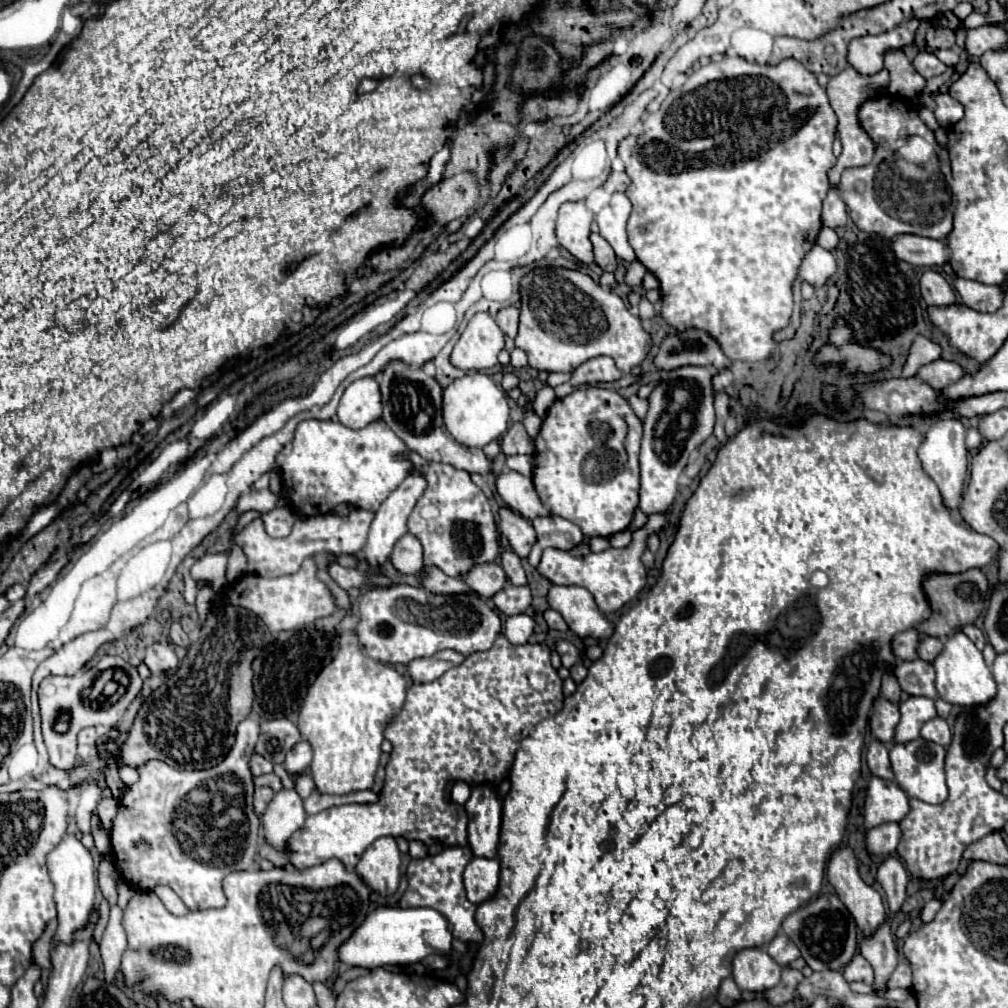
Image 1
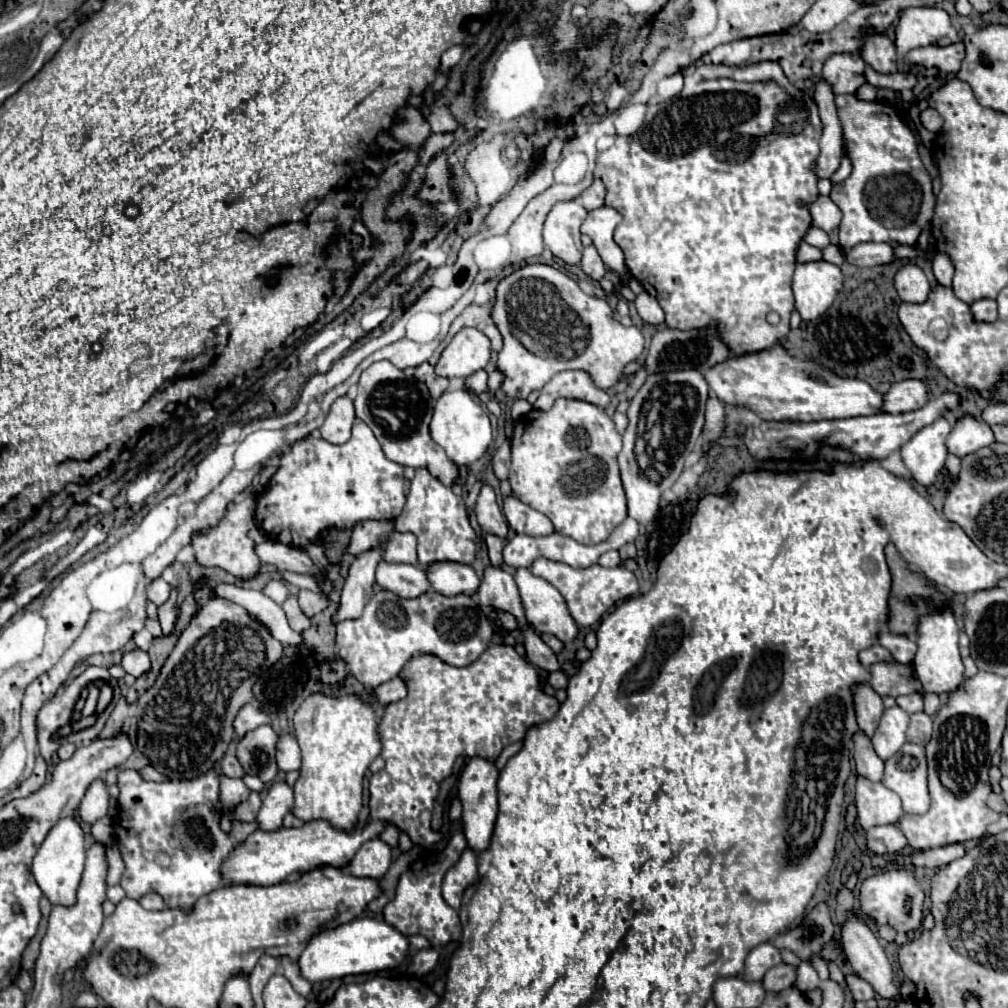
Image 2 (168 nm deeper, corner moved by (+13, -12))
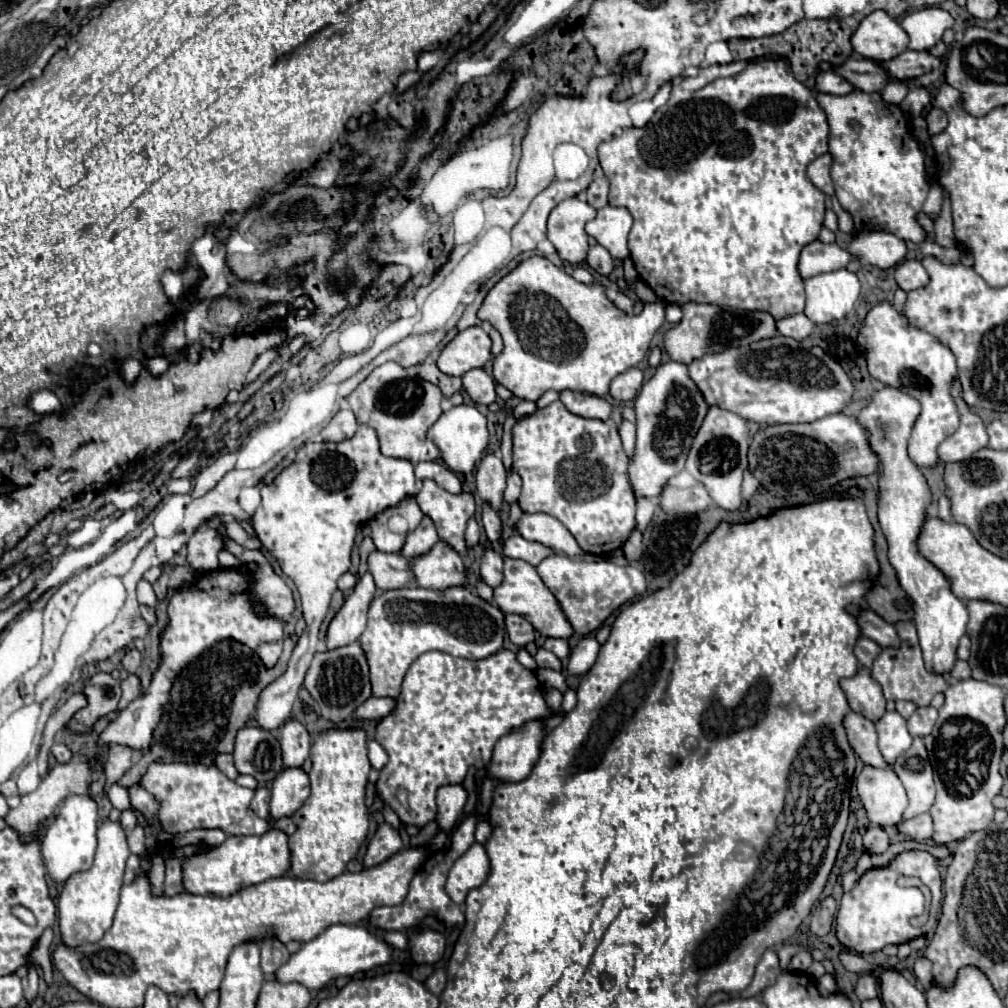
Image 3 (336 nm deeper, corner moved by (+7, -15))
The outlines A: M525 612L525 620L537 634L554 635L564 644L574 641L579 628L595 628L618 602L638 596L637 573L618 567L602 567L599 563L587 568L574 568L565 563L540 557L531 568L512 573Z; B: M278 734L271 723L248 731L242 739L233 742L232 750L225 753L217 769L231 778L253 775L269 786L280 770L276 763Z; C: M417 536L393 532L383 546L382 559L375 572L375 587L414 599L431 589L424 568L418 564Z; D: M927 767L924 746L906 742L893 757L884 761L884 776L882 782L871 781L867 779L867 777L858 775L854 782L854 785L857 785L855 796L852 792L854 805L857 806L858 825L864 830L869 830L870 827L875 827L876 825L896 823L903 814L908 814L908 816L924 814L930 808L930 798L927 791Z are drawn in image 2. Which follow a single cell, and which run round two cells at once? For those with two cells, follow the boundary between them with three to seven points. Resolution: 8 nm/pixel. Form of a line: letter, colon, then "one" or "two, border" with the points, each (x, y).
A: two, border (530, 568), (534, 574), (544, 578), (560, 594), (578, 628)
B: two, border (232, 750), (239, 762), (245, 773)
C: two, border (382, 559), (389, 562), (417, 564)
D: two, border (882, 781), (900, 799), (904, 813)

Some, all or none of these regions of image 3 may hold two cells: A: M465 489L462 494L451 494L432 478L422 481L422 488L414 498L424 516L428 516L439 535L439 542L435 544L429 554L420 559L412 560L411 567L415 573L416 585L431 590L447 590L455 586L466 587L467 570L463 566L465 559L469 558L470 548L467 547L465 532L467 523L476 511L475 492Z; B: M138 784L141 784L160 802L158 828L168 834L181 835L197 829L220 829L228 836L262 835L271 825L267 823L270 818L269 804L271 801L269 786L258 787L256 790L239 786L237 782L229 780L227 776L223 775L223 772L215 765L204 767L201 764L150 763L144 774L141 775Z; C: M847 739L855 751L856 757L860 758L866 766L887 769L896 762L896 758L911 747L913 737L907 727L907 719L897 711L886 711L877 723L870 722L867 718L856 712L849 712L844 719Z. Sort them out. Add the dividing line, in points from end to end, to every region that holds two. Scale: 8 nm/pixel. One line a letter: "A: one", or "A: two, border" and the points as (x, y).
A: two, border (440, 541), (452, 547), (465, 558)
B: two, border (254, 790), (249, 806), (266, 821)
C: two, border (875, 723), (874, 728), (877, 734), (878, 749), (890, 766)

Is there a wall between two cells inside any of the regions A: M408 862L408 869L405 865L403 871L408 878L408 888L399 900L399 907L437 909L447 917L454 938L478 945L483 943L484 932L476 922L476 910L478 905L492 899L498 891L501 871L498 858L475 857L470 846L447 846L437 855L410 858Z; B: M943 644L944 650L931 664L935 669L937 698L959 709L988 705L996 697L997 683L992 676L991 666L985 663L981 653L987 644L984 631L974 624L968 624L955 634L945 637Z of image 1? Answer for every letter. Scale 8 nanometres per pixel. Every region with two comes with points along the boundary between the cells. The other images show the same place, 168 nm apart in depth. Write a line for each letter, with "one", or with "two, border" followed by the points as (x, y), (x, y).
A: two, border (472, 855), (462, 870), (462, 887), (467, 898), (477, 905)
B: two, border (961, 630), (970, 641), (980, 652)

